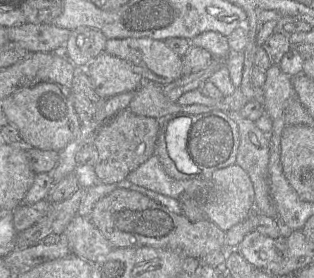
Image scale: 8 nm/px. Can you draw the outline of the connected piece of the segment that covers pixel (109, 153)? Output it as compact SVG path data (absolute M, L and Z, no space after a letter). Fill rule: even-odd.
M128 108L120 112L100 130L93 142L97 150L97 160L93 167L98 181L112 184L125 180L131 171L154 154L158 132L158 119L136 115Z

